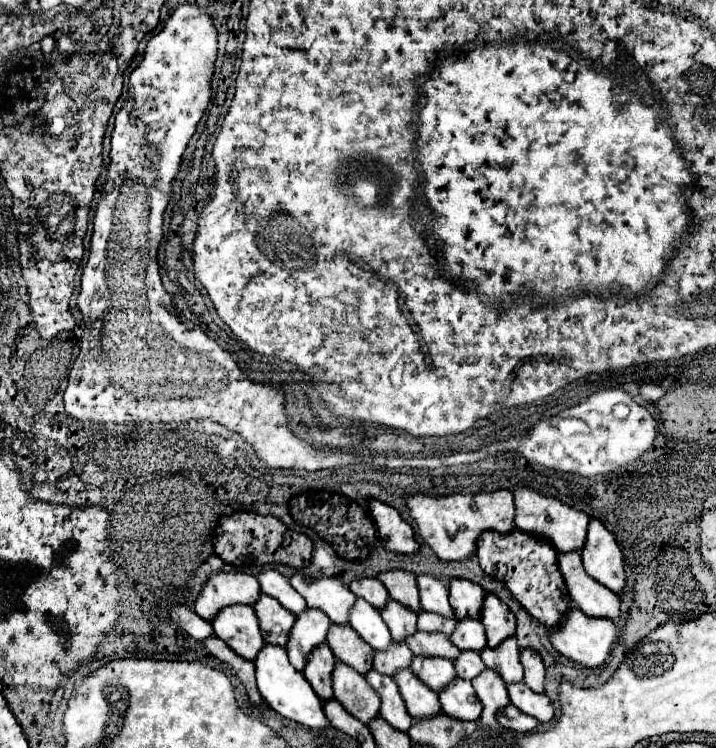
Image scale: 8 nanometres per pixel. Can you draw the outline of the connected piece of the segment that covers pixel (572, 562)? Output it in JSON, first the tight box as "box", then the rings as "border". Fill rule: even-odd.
{"box":[559,552,621,620],"border":[[[577,552],[559,554],[559,570],[565,578],[571,600],[583,614],[591,618],[611,618],[617,620],[621,616],[619,596],[599,582],[595,582],[583,568],[581,556]]]}

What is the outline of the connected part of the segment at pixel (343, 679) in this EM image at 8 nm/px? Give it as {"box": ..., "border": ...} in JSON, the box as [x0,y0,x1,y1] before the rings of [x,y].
{"box":[333,662,379,726],"border":[[[337,662],[333,670],[333,694],[335,700],[339,700],[341,706],[351,712],[351,716],[367,726],[379,716],[379,694],[367,684],[365,676],[351,670],[351,666],[343,662]]]}

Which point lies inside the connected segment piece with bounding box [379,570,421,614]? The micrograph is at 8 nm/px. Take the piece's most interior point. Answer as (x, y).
(402, 586)

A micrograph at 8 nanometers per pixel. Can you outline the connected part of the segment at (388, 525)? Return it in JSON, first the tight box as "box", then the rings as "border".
{"box":[369,500,419,554],"border":[[[369,500],[369,506],[369,514],[377,526],[377,534],[387,550],[397,554],[415,554],[415,550],[419,550],[413,528],[401,518],[401,514],[393,506],[387,506],[379,500]]]}

